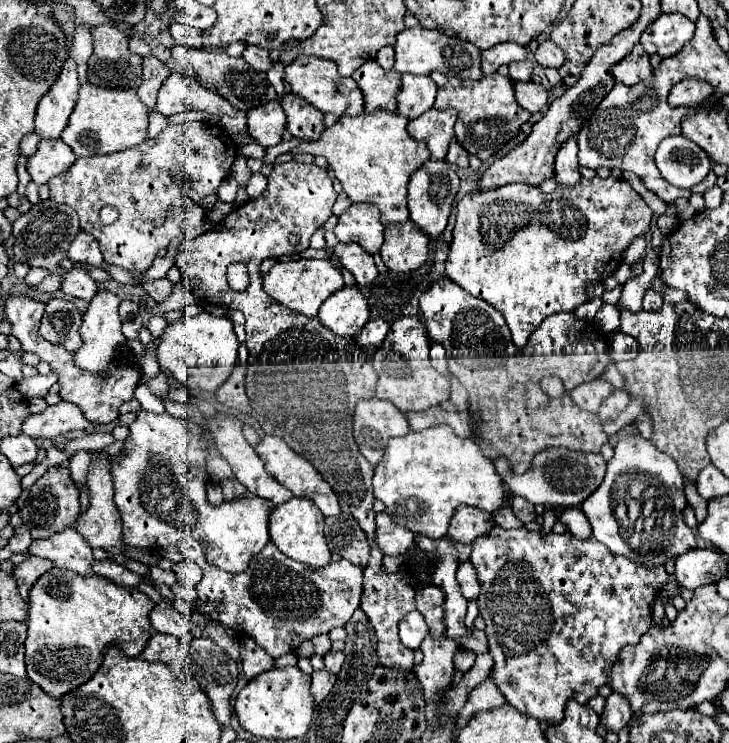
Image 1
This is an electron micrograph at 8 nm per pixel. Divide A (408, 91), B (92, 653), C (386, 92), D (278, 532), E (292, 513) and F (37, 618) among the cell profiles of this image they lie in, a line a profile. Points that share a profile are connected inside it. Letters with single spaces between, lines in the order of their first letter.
A
B F
C
D E

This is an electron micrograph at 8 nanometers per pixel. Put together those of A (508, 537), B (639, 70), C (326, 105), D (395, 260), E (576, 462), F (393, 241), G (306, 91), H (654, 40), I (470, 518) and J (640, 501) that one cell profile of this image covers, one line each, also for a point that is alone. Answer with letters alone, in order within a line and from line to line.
A
B
C G
D F
E
H
I
J

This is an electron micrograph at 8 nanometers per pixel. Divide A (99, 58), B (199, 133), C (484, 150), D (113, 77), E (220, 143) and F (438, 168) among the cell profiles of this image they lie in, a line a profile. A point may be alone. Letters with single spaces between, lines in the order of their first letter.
A D
B E
C
F

